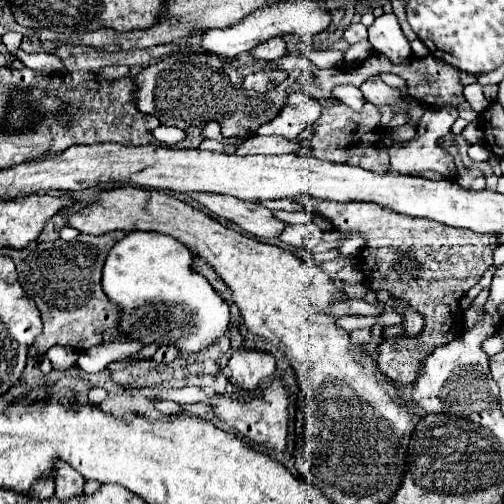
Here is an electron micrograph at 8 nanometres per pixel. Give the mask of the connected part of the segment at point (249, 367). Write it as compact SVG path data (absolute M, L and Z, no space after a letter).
M236 349L228 361L230 381L236 387L236 393L254 391L260 383L272 377L276 371L276 359L258 349Z

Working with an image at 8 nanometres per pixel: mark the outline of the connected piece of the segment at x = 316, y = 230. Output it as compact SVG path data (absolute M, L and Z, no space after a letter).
M314 223L286 225L284 233L280 235L280 239L286 245L294 245L294 247L314 247L320 243L320 237L322 237L322 229Z

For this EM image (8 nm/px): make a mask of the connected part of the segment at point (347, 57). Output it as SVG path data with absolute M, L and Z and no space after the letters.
M362 41L362 43L352 45L352 47L344 53L344 61L348 61L348 63L358 63L358 61L362 61L364 57L368 57L368 53L372 53L372 47L368 45L368 41Z

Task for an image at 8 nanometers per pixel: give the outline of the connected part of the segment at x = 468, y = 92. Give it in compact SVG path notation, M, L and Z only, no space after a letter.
M478 82L465 86L463 95L472 109L479 114L485 111L490 105L490 102L488 102L483 94L482 86Z

